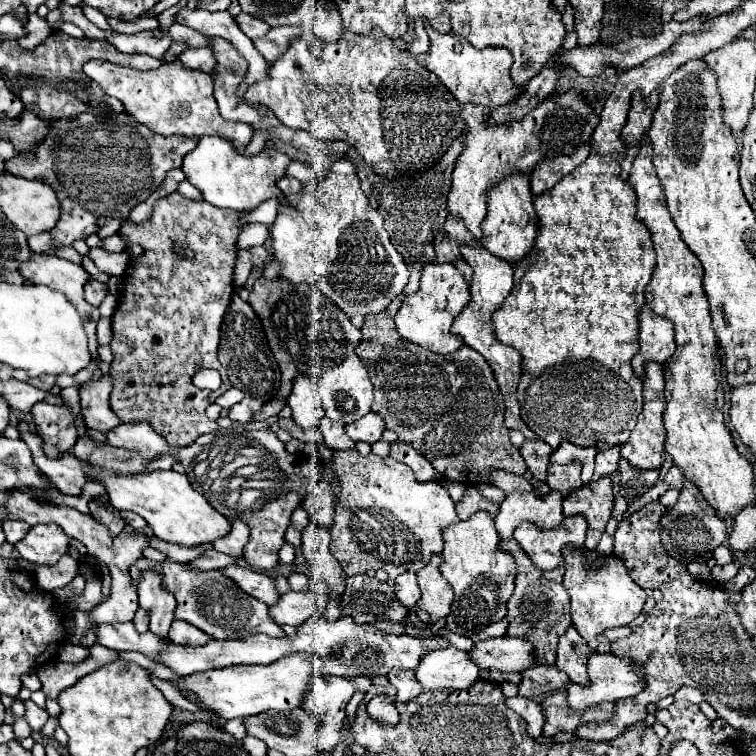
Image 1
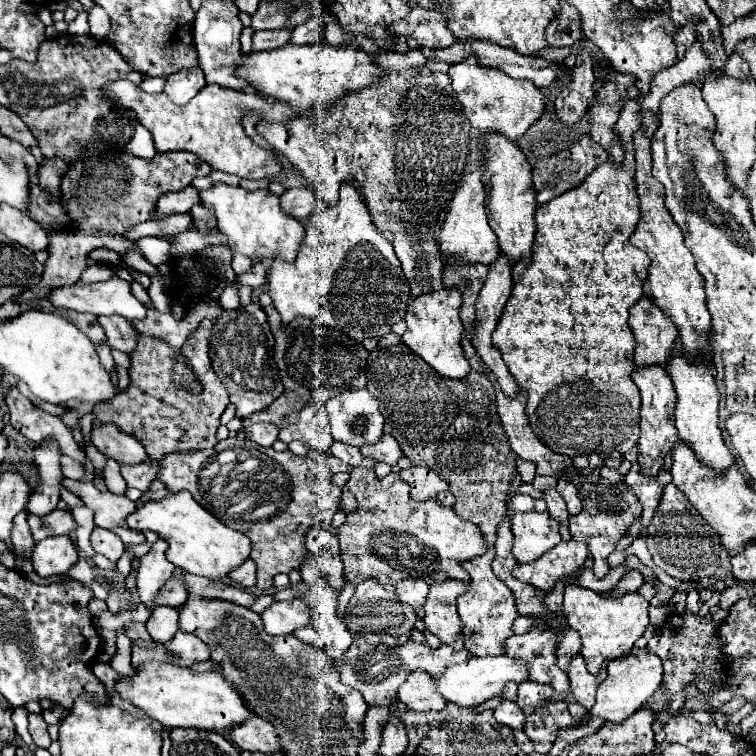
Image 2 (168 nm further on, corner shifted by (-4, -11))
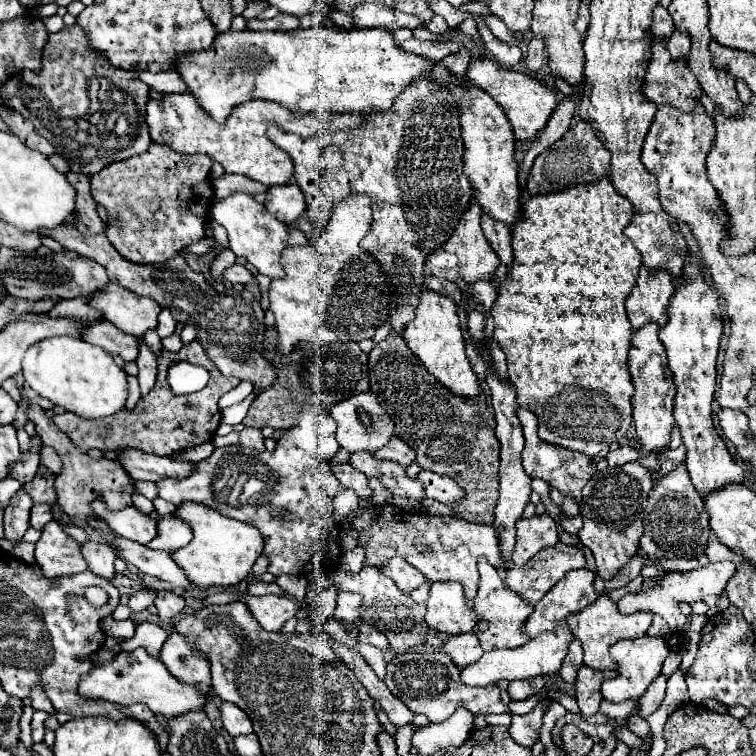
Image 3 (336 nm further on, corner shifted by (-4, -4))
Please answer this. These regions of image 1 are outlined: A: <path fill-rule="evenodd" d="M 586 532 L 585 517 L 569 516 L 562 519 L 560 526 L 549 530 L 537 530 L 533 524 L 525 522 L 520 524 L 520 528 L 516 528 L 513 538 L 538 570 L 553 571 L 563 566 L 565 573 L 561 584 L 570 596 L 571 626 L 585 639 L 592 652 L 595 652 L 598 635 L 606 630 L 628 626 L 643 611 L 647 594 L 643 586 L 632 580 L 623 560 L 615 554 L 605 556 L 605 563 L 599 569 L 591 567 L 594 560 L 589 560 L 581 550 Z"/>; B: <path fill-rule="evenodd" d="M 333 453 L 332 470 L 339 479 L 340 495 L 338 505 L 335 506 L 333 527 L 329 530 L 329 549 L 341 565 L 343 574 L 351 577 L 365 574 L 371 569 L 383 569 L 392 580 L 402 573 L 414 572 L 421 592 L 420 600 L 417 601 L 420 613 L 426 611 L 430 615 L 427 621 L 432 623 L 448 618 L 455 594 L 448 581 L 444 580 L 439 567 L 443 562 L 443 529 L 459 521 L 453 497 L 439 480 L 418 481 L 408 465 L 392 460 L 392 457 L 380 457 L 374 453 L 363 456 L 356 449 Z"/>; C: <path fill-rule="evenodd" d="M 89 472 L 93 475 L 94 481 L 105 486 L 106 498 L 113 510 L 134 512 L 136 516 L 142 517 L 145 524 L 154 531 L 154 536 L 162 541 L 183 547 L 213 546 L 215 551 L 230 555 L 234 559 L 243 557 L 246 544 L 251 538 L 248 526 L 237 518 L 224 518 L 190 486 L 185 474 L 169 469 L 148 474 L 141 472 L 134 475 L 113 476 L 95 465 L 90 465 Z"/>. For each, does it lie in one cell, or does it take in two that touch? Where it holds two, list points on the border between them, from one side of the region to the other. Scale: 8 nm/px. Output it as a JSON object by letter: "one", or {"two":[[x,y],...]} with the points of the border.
{"A":{"two":[[580,548],[577,545],[567,544],[561,552],[563,565]]},"B":{"two":[[440,556],[434,555],[417,574]]},"C":{"two":[[231,519],[230,531],[213,545]]}}

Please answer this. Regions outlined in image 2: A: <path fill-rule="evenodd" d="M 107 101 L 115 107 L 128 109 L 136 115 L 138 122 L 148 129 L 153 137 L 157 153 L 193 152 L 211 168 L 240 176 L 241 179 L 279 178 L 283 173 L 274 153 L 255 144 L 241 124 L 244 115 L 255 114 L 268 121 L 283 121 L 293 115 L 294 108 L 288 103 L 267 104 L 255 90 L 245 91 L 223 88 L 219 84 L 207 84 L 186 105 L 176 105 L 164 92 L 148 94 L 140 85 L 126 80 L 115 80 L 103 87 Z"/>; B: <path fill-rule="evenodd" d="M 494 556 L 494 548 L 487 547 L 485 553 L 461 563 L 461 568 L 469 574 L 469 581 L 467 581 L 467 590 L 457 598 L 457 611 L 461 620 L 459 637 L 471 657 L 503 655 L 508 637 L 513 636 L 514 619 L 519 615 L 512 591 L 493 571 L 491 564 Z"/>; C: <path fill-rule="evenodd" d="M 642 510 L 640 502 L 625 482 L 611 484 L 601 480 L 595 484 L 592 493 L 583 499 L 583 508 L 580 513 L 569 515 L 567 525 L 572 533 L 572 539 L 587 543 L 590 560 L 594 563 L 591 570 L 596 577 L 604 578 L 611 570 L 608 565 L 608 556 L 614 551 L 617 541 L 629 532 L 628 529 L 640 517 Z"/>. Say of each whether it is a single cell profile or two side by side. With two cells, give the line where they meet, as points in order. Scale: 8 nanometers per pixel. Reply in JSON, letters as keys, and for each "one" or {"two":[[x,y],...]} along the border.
{"A":"one","B":"one","C":"one"}

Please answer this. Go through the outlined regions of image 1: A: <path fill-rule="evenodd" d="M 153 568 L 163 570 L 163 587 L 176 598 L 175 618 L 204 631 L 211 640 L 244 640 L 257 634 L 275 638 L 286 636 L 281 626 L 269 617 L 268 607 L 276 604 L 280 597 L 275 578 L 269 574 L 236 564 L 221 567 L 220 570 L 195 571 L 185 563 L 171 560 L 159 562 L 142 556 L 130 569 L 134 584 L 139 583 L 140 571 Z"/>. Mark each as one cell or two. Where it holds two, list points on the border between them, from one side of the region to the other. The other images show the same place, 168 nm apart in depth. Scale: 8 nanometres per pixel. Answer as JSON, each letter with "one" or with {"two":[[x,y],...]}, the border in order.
{"A":{"two":[[219,572],[231,579],[244,591],[269,605]]}}

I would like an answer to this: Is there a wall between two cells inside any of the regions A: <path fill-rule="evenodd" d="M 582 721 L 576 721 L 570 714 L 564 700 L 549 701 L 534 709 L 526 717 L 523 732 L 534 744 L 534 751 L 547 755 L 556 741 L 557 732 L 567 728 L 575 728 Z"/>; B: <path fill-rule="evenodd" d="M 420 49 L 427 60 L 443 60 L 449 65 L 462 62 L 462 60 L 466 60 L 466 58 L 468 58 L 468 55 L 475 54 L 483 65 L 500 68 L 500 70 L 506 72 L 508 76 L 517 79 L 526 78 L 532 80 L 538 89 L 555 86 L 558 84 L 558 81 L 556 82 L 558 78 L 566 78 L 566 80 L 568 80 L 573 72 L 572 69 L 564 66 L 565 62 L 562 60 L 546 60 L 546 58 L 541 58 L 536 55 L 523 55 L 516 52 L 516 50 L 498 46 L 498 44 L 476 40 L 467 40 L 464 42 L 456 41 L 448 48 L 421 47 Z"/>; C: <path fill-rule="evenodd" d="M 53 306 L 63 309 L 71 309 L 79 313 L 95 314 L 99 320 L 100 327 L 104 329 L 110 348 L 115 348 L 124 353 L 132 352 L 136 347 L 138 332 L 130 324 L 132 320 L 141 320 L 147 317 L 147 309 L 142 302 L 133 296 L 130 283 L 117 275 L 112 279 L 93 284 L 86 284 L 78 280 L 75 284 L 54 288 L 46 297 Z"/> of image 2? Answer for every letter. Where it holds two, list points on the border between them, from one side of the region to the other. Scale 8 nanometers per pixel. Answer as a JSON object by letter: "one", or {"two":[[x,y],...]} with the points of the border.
{"A":"one","B":"one","C":{"two":[[97,316],[100,314],[118,314],[129,321]]}}

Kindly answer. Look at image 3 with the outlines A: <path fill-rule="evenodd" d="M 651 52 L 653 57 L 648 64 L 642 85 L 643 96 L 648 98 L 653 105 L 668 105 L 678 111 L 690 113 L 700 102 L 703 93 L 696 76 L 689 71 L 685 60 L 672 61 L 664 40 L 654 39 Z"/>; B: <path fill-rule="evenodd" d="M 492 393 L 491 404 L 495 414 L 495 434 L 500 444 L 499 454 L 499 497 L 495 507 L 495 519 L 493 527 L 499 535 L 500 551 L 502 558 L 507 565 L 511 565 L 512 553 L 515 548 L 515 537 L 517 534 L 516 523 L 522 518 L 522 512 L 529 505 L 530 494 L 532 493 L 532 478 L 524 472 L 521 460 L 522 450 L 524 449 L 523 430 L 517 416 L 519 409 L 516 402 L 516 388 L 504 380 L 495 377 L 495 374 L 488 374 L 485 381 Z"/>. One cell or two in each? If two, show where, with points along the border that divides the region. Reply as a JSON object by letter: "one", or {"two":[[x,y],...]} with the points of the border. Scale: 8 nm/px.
{"A":"one","B":"one"}

